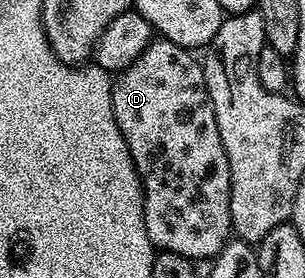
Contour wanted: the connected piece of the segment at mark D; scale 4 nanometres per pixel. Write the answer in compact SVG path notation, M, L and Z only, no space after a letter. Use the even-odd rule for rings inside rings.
M157 37L134 64L115 75L112 107L144 190L146 236L150 236L153 247L193 260L215 258L232 234L230 164L226 148L222 148L222 136L218 136L218 120L214 120L214 104L208 95L201 59L193 51Z

